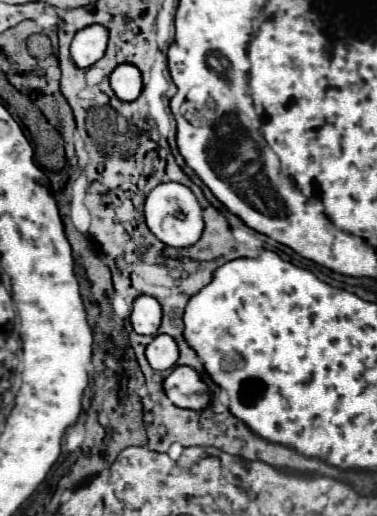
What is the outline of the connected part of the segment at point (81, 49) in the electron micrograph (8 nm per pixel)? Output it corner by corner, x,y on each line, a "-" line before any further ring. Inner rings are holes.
90,25
76,33
72,45
70,45
70,57
76,67
86,69
94,65
106,51
108,33
102,29
102,25

